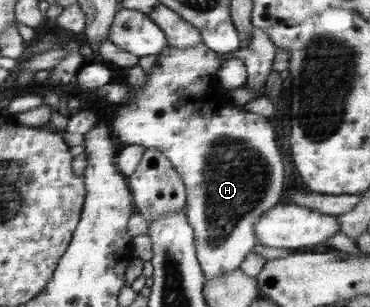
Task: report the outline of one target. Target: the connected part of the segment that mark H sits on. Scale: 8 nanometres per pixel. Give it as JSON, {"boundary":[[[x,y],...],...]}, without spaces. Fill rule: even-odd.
{"boundary":[[[203,42],[193,48],[173,48],[166,46],[159,52],[155,65],[147,72],[147,82],[141,88],[127,86],[131,99],[119,104],[113,111],[112,131],[116,141],[143,148],[159,149],[172,163],[183,178],[187,189],[184,215],[193,230],[193,245],[203,279],[209,281],[235,271],[249,251],[257,244],[255,224],[263,212],[271,210],[283,198],[282,152],[275,142],[275,130],[266,117],[246,112],[241,106],[223,104],[217,106],[197,106],[207,102],[205,96],[209,88],[219,85],[216,76],[220,62],[225,58],[209,50]]]}

